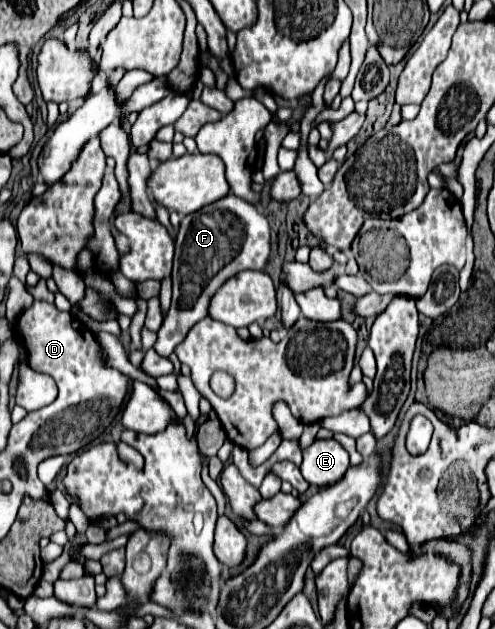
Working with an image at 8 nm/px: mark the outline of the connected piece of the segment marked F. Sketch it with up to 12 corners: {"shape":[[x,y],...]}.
{"shape":[[228,195],[182,219],[172,307],[154,349],[168,357],[214,291],[264,271],[270,225]]}

